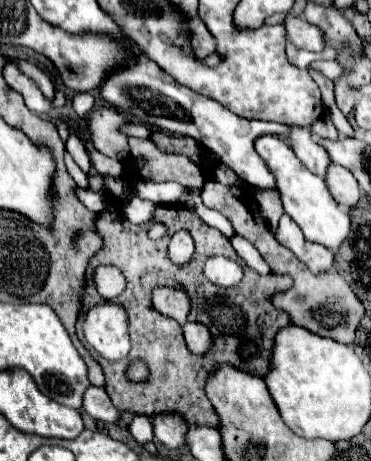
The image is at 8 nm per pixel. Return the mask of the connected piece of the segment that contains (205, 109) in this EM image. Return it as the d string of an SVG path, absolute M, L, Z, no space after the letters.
M126 40L134 58L138 58L128 68L118 70L102 84L102 96L104 100L114 106L118 112L128 116L134 122L152 124L158 128L164 128L164 132L190 136L198 140L208 150L214 150L224 164L228 164L246 184L266 190L276 190L276 180L270 168L266 168L266 162L256 154L254 140L262 134L286 134L290 128L278 122L262 122L262 120L248 120L242 116L236 116L226 106L218 104L216 100L208 100L206 96L178 84L172 76L162 72L154 62L146 60L138 48L130 40Z

